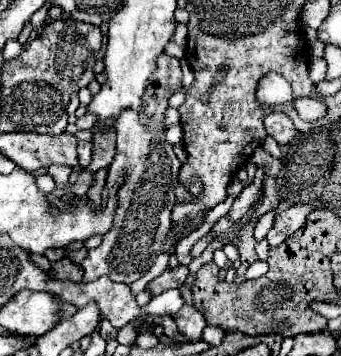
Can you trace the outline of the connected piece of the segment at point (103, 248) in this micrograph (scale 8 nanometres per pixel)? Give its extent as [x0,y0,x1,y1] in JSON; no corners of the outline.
[81,54,181,284]

